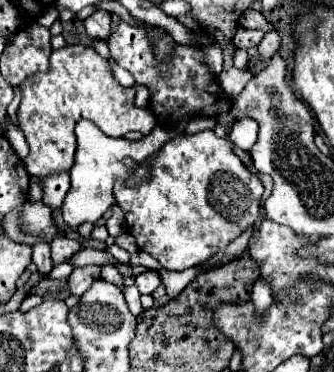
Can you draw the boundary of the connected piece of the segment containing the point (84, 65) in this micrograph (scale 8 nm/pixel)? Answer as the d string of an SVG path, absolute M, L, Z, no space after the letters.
M66 44L64 48L54 50L50 54L50 68L46 72L38 72L38 74L26 78L20 84L20 90L22 90L22 100L20 100L20 108L18 108L18 118L20 118L20 128L30 146L30 154L24 160L30 176L44 176L50 172L68 172L70 170L72 158L76 152L74 126L82 118L92 120L104 134L110 134L114 138L120 138L130 130L150 134L152 128L156 126L156 118L152 116L152 112L148 108L134 106L134 88L120 86L118 80L112 76L108 60L102 58L92 46Z

